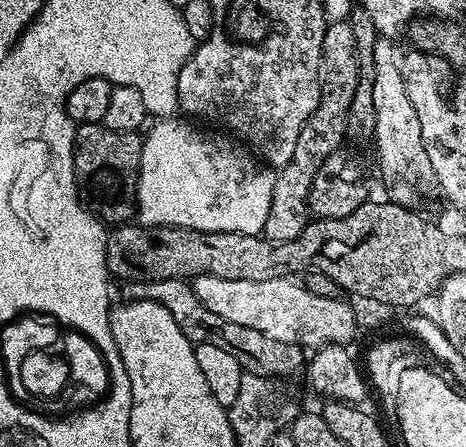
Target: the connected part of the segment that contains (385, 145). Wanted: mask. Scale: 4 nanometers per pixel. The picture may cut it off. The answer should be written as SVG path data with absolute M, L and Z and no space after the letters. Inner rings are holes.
M381 36L374 41L376 80L373 81L373 103L376 106L376 126L372 142L378 145L378 170L390 189L389 197L402 206L413 207L418 193L426 185L431 185L434 173L432 164L428 164L428 152L424 152L420 120L416 120L416 108L412 108L412 100L408 100L400 69L400 54L394 51L394 45L391 39Z

